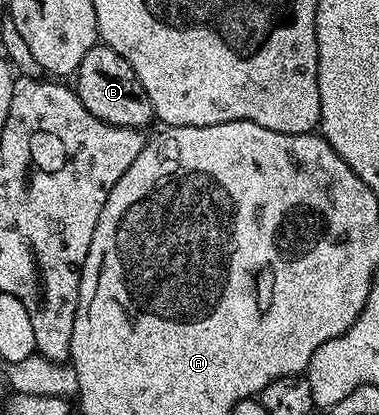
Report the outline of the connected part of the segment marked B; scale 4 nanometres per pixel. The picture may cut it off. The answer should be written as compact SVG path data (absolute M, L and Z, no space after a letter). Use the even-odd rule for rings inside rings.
M101 43L94 45L92 51L84 55L84 63L80 63L76 80L80 103L84 103L84 107L88 107L92 115L96 115L96 119L109 125L141 130L147 128L149 121L155 120L154 108L140 79L136 79L136 71L132 71L126 60L112 51L112 47Z

